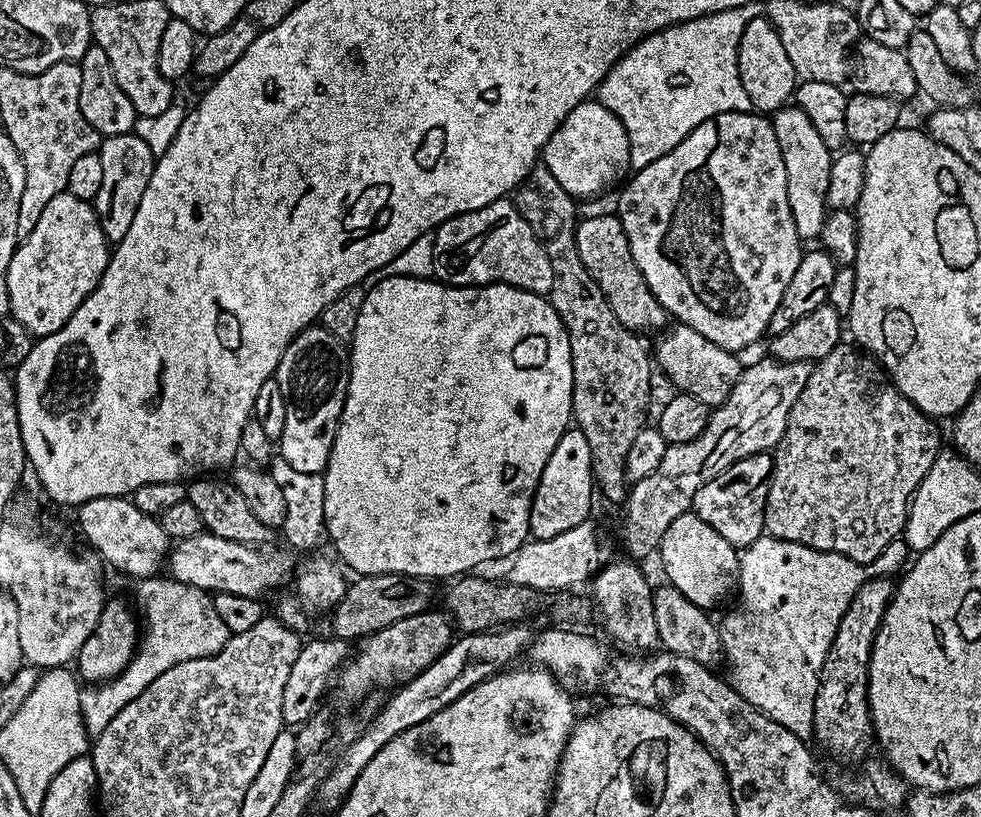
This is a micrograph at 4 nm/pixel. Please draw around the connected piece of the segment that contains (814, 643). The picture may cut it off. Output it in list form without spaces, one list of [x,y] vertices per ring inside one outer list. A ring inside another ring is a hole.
[[[767,534],[759,536],[739,553],[740,608],[734,609],[718,624],[720,647],[723,659],[728,659],[727,675],[732,689],[768,719],[786,726],[786,730],[790,730],[790,734],[794,734],[799,740],[811,741],[814,730],[814,698],[818,694],[822,662],[826,662],[830,642],[834,642],[834,634],[838,634],[838,622],[842,622],[846,606],[854,602],[854,594],[858,594],[866,581],[879,576],[891,577],[892,572],[896,571],[899,573],[909,556],[910,549],[903,538],[892,540],[890,546],[886,546],[886,550],[882,550],[882,554],[874,558],[874,562],[859,564],[837,552],[814,550],[805,544]]]

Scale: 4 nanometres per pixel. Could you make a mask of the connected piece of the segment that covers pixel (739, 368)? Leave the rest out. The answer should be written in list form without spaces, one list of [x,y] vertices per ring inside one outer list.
[[[679,322],[673,323],[660,338],[656,348],[654,344],[654,364],[659,371],[661,368],[668,375],[668,380],[676,392],[685,392],[698,398],[698,402],[702,402],[710,410],[730,398],[730,392],[734,390],[738,378],[745,370],[745,365],[740,364],[741,357],[737,353],[728,352],[709,340],[704,341],[698,330]]]

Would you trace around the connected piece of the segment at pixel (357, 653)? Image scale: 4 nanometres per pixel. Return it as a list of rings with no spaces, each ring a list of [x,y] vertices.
[[[429,610],[417,616],[402,618],[402,622],[394,622],[394,626],[386,626],[365,636],[355,645],[347,663],[339,669],[334,680],[335,687],[340,687],[346,699],[360,702],[372,694],[375,688],[391,689],[393,685],[399,686],[406,680],[413,680],[419,672],[426,670],[426,666],[430,666],[430,662],[437,660],[454,639],[451,619],[443,611],[436,611]]]

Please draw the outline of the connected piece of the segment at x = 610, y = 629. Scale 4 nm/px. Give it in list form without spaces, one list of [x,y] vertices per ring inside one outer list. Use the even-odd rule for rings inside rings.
[[[631,558],[612,560],[603,565],[590,581],[591,599],[594,601],[594,612],[600,616],[604,632],[624,650],[652,650],[660,644],[658,622],[654,622],[654,602],[652,601],[653,585],[648,585],[641,565]]]

